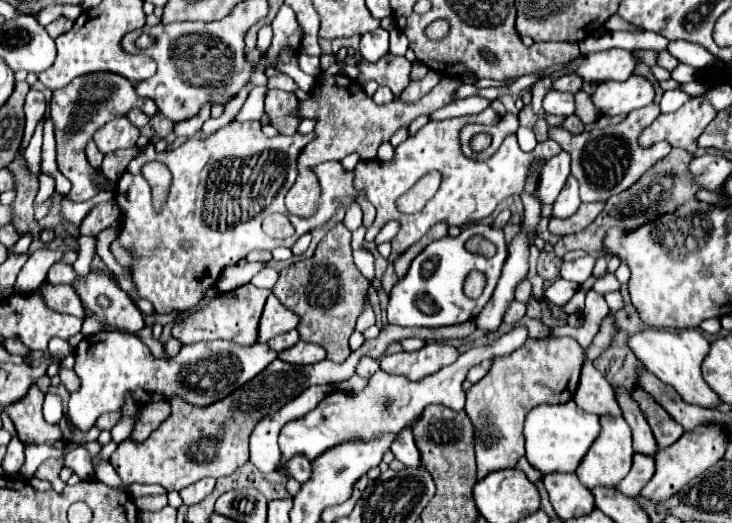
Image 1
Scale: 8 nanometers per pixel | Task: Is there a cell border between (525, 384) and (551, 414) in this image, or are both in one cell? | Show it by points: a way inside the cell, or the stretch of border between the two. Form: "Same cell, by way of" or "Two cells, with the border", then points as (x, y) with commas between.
Two cells, with the border (525, 456), (523, 429), (527, 413), (530, 413), (531, 409), (536, 408), (537, 405), (566, 403), (574, 398)

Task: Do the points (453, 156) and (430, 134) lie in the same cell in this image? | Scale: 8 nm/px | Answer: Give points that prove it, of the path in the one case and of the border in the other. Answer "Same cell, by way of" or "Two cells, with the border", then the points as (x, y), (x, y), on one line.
Same cell, by way of (448, 149)

